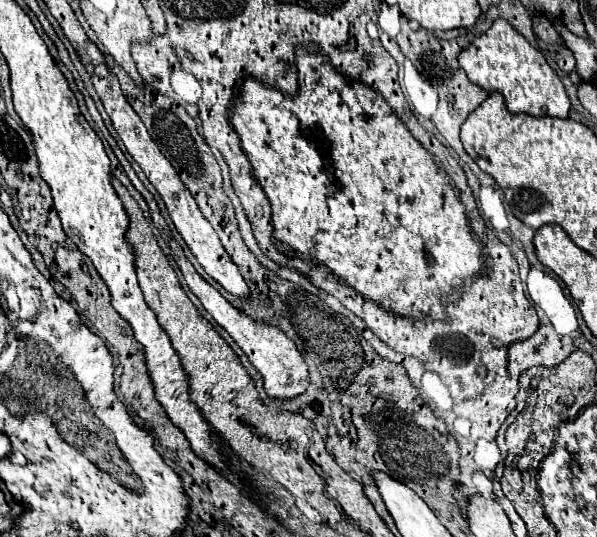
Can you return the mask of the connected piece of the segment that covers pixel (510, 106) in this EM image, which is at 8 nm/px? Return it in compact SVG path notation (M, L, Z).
M497 18L493 26L477 36L461 54L459 66L465 70L469 80L487 92L503 94L507 110L511 114L531 116L557 116L567 118L571 100L563 88L557 72L547 64L545 56L533 48L507 20Z

